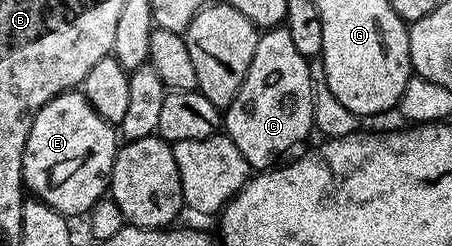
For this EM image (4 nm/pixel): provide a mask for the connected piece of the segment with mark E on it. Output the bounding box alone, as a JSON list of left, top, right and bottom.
[22,91,120,218]

